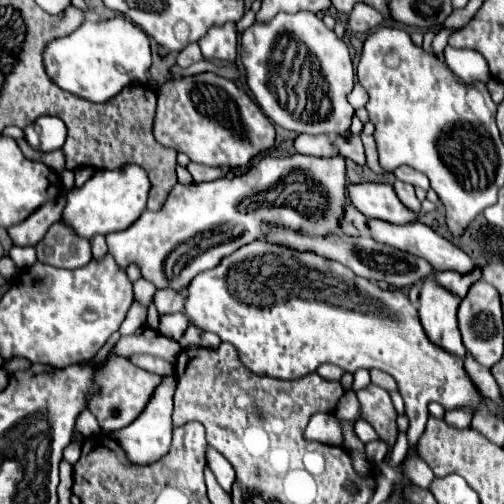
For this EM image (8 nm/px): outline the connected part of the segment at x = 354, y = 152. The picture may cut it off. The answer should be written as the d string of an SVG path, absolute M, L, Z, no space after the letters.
M339 136L335 140L337 148L339 148L339 154L345 156L345 158L351 158L353 162L357 164L365 164L365 152L363 152L363 144L361 144L361 138L359 136L351 136L351 138L343 138Z

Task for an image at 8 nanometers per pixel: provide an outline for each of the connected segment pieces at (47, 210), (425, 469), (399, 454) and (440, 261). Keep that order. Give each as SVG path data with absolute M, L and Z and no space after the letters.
M65 194L57 202L45 202L21 224L11 226L7 230L9 238L15 246L35 246L45 236L49 226L61 218L61 208L65 208Z
M418 454L409 458L405 463L405 475L415 486L425 488L425 490L429 490L429 484L431 484L433 478L435 478L431 468Z
M406 432L398 433L397 441L390 455L386 456L383 462L386 462L392 467L398 466L405 458L408 450L408 441Z
M369 220L367 222L367 232L369 232L369 236L373 236L373 240L377 240L381 244L389 244L389 246L393 246L397 250L405 250L409 254L425 258L435 268L435 272L457 270L457 272L467 274L467 272L471 272L475 268L473 260L461 248L457 248L455 244L451 244L449 240L445 240L443 236L439 236L435 230L431 230L429 226L425 226L421 222L395 226L395 224L389 224L389 222L383 222L383 220Z

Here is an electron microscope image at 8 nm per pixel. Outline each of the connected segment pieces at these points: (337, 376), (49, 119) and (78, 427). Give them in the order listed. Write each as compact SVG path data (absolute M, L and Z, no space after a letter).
M323 364L319 366L316 372L326 380L340 380L342 375L345 373L340 367L332 364Z
M41 116L33 124L23 128L23 132L25 132L25 140L29 142L29 146L43 154L59 150L67 136L67 128L63 120L55 116Z
M84 410L76 420L75 431L84 434L82 435L84 437L89 437L98 434L100 426L93 414L89 410Z

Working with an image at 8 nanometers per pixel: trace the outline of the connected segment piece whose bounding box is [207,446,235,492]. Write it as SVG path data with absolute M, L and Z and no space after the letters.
M207 446L207 464L211 466L211 470L213 470L217 482L221 484L221 488L225 492L231 492L231 486L233 486L233 480L235 480L233 466L217 450L213 450L211 446Z

